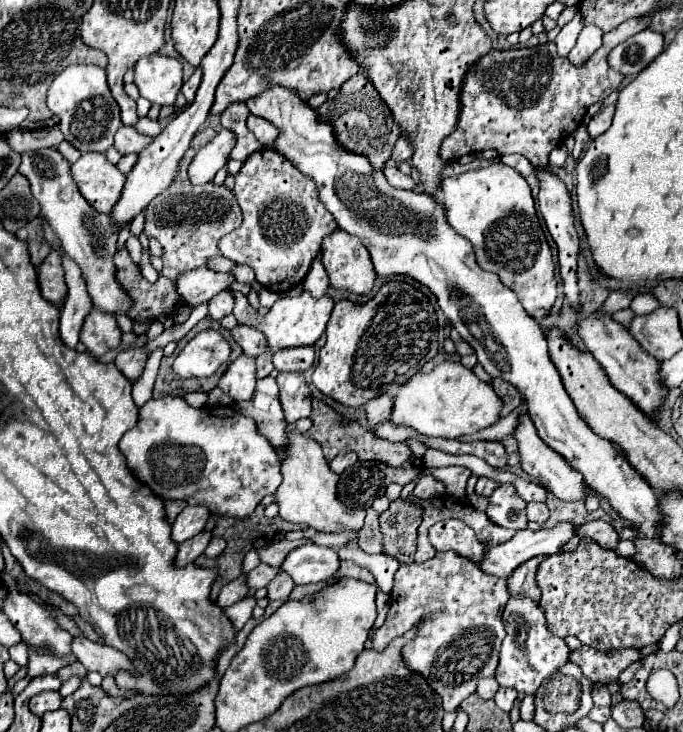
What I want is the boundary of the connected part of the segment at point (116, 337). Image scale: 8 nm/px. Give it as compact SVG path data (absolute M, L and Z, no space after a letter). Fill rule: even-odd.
M91 308L91 314L87 314L79 340L85 344L87 352L93 356L101 356L121 344L121 330L111 314L105 314L103 310Z

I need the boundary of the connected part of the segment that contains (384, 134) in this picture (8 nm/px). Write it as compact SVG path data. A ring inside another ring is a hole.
M363 74L349 78L335 98L329 98L323 106L317 108L317 118L321 122L329 122L333 126L333 134L345 150L353 150L355 154L363 154L369 158L375 170L383 170L385 162L391 158L391 150L401 130L395 124L391 110L385 106L375 86Z

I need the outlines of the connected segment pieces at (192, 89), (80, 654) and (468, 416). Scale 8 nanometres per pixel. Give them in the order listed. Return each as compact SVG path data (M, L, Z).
M197 68L195 72L193 72L193 76L183 84L183 88L181 88L181 92L185 94L185 98L187 98L187 102L193 102L193 98L195 98L195 92L197 92L197 88L199 88L199 82L201 82L201 68Z
M85 636L73 638L71 644L73 654L77 656L77 660L91 672L99 672L103 678L105 676L115 676L119 670L127 670L131 674L135 674L133 664L129 662L129 658L125 654L121 654L117 648L107 646L107 644L95 644L91 640L87 640Z
M447 360L429 374L415 374L399 388L393 400L389 422L393 426L409 424L423 436L459 438L495 424L501 408L503 402L489 384L481 382L469 368L461 366L459 362Z

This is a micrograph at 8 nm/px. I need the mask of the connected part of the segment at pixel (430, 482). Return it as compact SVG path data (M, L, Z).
M431 475L422 476L413 490L420 499L439 498L445 494L445 486Z

